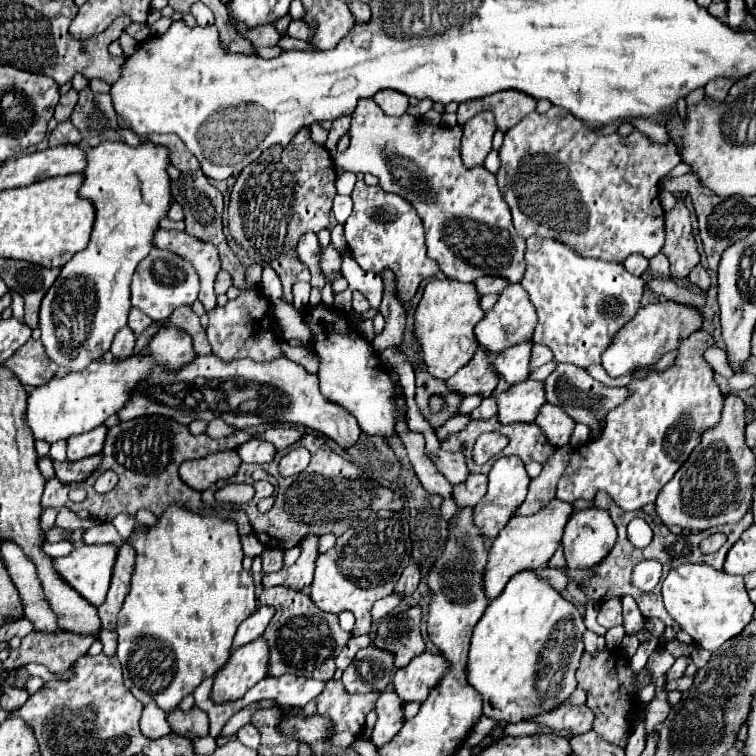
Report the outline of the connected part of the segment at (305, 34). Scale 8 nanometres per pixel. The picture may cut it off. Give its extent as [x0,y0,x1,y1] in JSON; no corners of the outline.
[286,19,314,41]

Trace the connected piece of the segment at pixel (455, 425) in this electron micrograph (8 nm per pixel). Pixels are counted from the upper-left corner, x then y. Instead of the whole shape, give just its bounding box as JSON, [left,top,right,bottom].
[436,413,470,441]

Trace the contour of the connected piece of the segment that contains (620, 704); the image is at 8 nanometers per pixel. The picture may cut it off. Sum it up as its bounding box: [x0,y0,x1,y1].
[576,649,652,747]

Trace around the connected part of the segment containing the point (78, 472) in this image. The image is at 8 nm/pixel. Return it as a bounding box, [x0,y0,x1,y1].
[52,453,102,483]

